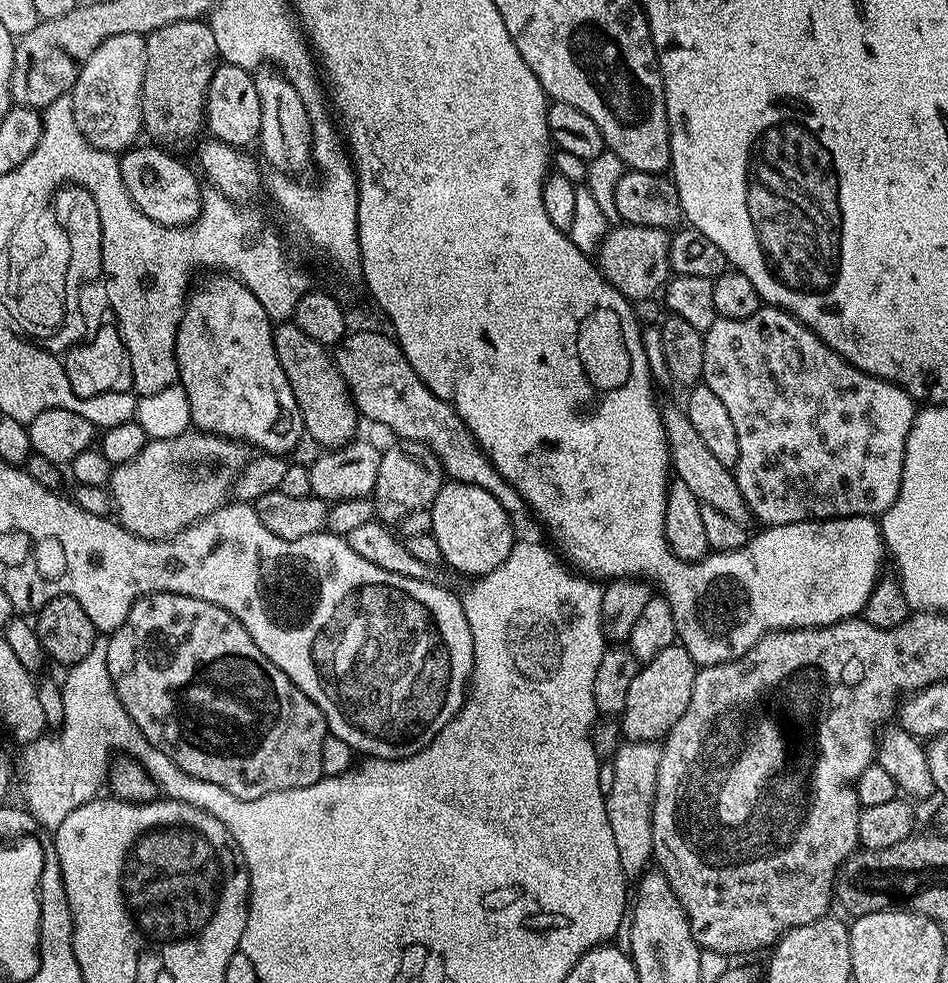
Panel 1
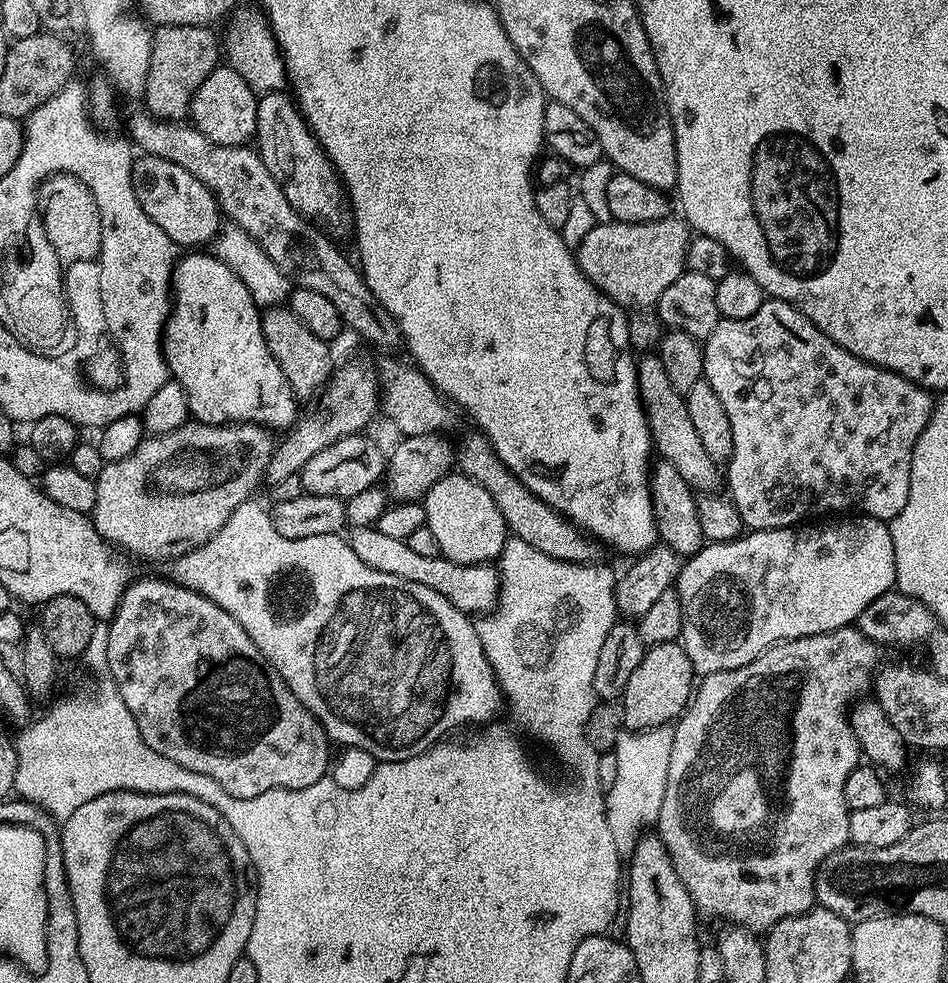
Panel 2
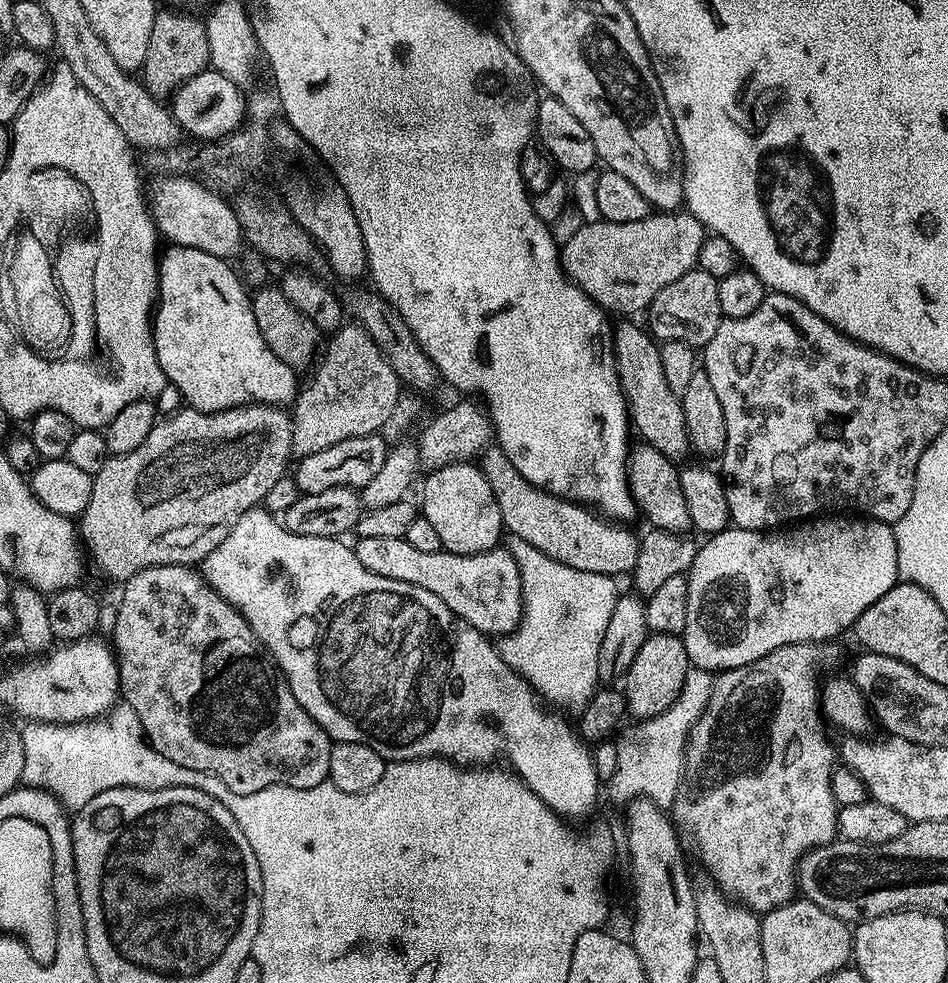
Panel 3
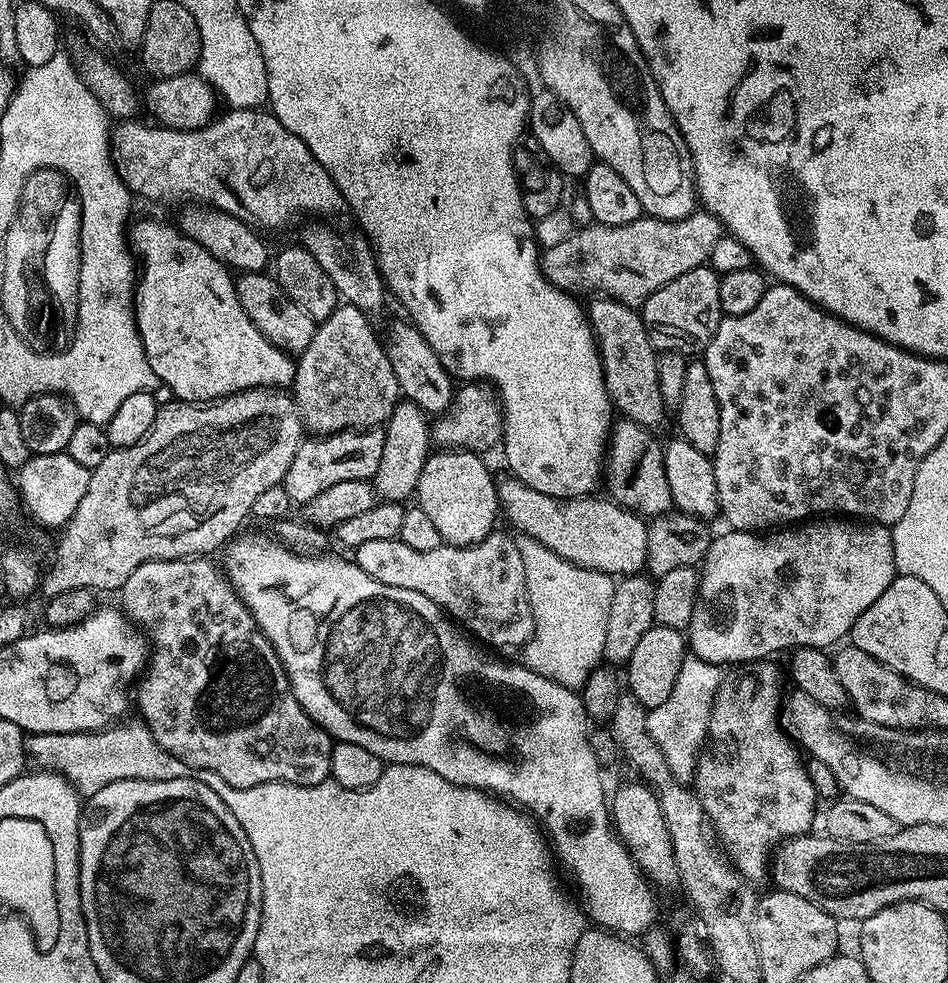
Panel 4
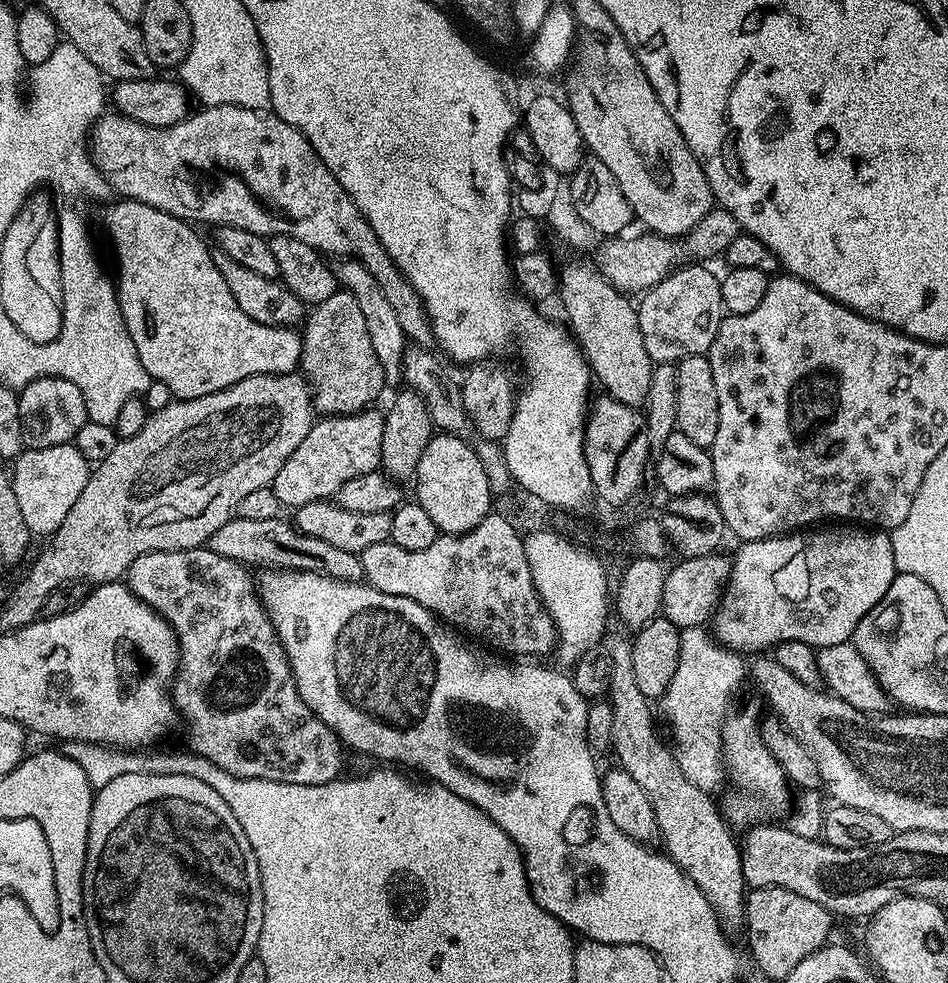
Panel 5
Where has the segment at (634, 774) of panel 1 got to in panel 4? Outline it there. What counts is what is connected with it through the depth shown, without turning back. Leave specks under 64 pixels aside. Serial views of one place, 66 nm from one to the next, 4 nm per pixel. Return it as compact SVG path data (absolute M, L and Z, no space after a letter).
M693 654L685 655L682 670L678 670L678 679L674 681L674 690L670 690L670 698L666 698L662 706L647 709L646 730L650 738L654 738L658 750L662 750L668 773L673 780L678 780L685 786L693 783L696 761L706 747L712 707L718 690L726 679L725 673L720 672L723 671L719 664L711 664Z

